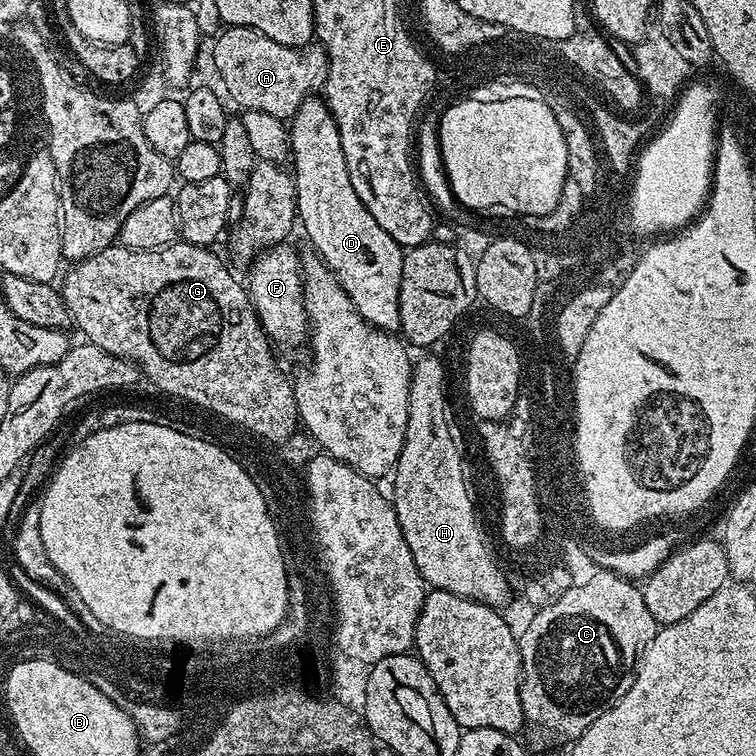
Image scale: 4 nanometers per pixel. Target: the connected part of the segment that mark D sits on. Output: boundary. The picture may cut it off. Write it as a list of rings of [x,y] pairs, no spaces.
[[[310,94],[307,96],[298,106],[296,113],[292,115],[290,121],[290,164],[294,169],[294,179],[296,181],[296,214],[298,224],[301,229],[304,227],[304,232],[308,235],[309,242],[312,243],[311,251],[319,256],[324,261],[325,266],[336,275],[338,282],[342,286],[342,290],[346,290],[350,302],[354,302],[358,314],[362,314],[362,318],[366,318],[366,322],[370,322],[376,328],[382,328],[386,332],[395,333],[400,327],[399,283],[402,282],[402,266],[405,249],[401,248],[398,242],[394,242],[394,238],[390,238],[390,234],[386,234],[386,230],[382,230],[382,226],[378,226],[378,222],[374,222],[370,210],[366,210],[366,206],[362,206],[362,198],[358,198],[358,194],[354,194],[354,182],[350,182],[350,170],[346,170],[346,154],[342,154],[342,140],[338,138],[338,126],[334,122],[332,112],[328,108],[328,103],[319,95]]]

